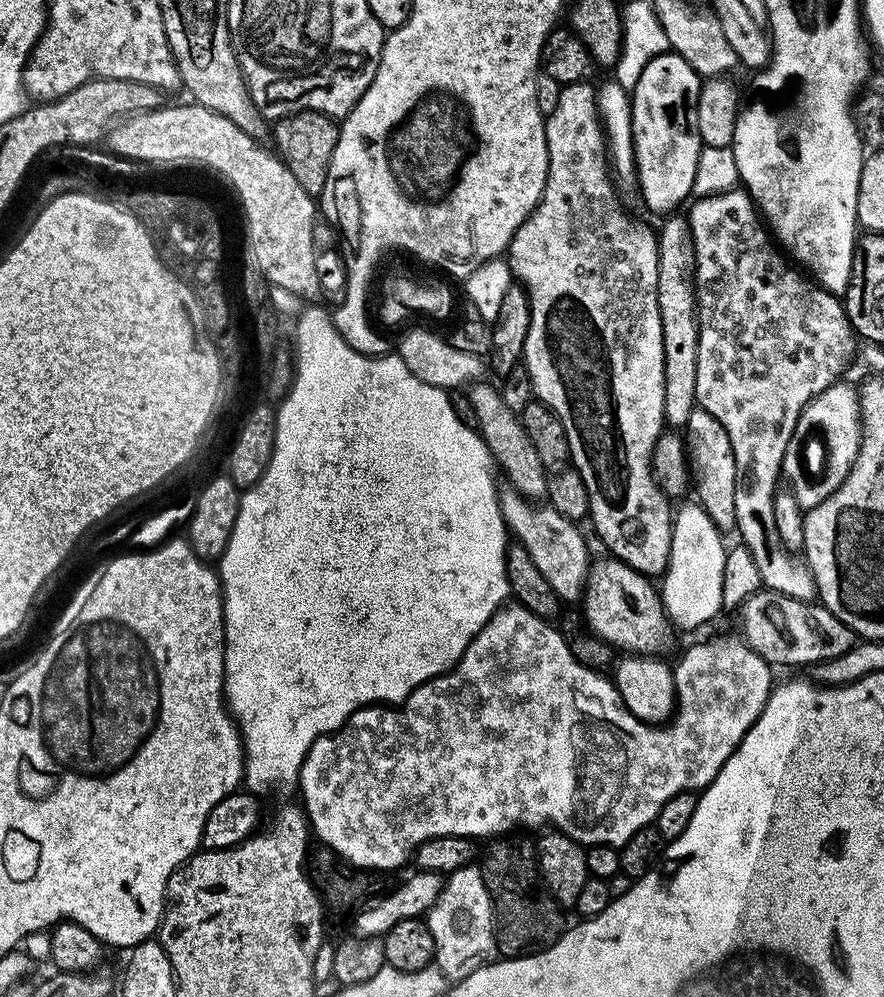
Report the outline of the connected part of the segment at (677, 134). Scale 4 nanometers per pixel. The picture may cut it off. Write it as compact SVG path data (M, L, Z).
M667 50L646 62L637 84L630 91L634 180L640 183L640 196L652 212L671 213L679 209L676 207L684 199L687 201L693 195L692 183L696 173L696 160L700 157L702 147L696 131L696 101L701 85L702 78L690 66L690 62L681 60L677 52Z

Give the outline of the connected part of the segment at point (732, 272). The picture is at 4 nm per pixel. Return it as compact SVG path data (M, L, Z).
M743 187L730 188L727 192L719 192L713 196L702 196L693 199L691 204L692 209L686 212L686 219L692 235L692 254L696 259L696 321L698 322L696 403L722 424L727 437L730 438L730 446L733 447L734 470L736 471L736 481L734 482L735 531L738 535L740 534L739 543L753 556L754 564L757 566L760 575L761 585L765 589L778 591L791 599L811 601L816 596L816 583L812 577L812 571L809 570L803 559L797 558L793 553L786 550L786 546L778 534L778 526L774 522L774 498L778 491L776 482L777 480L779 482L781 477L783 455L786 454L786 448L796 436L798 418L802 414L802 410L815 396L822 394L830 385L837 383L843 377L840 375L843 374L844 367L851 360L854 360L854 353L857 351L858 344L854 339L852 323L849 322L848 315L844 312L841 297L821 288L811 276L801 271L795 263L790 262L789 257L781 251L771 231L766 227L756 205L752 203L751 196L744 191Z

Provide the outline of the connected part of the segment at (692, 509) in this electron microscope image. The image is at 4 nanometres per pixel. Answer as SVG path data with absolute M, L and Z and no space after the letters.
M697 501L686 502L675 509L670 558L667 570L659 581L658 591L664 612L677 629L700 628L722 612L722 577L728 551L723 540L723 533Z

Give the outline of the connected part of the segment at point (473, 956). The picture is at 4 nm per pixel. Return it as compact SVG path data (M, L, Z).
M475 863L457 868L443 881L440 896L428 907L426 927L428 937L432 939L435 967L444 975L445 981L465 980L497 955L492 899Z

